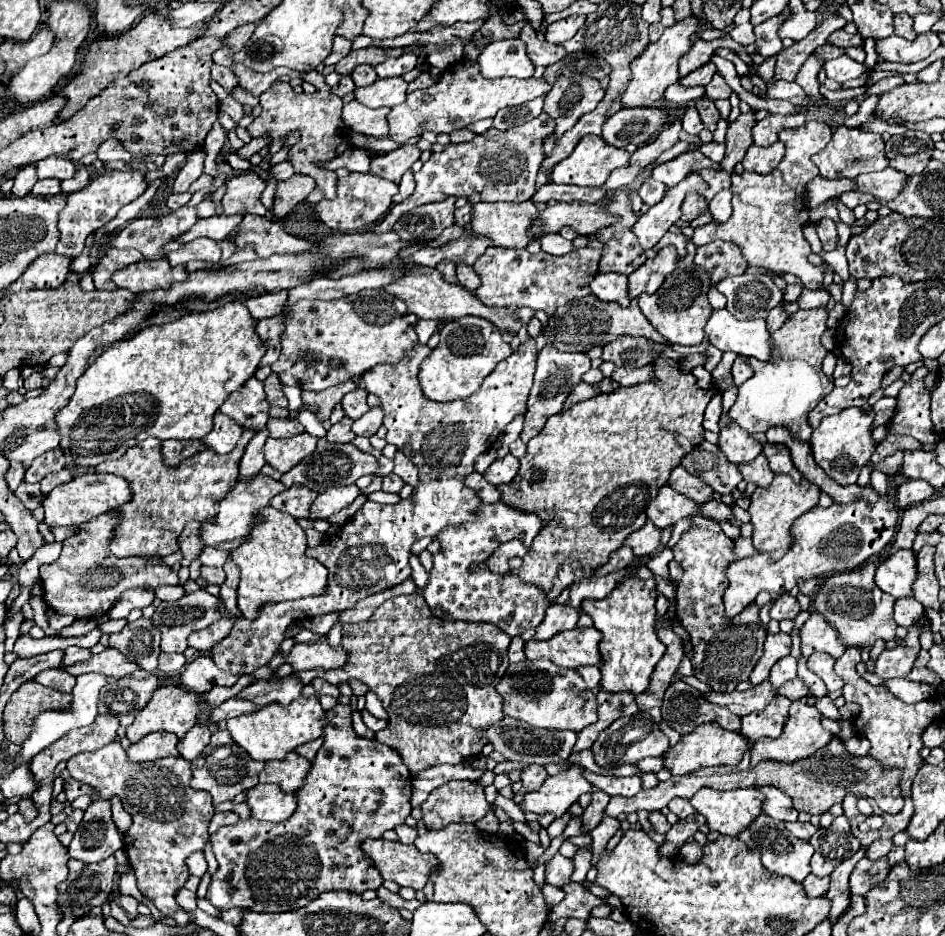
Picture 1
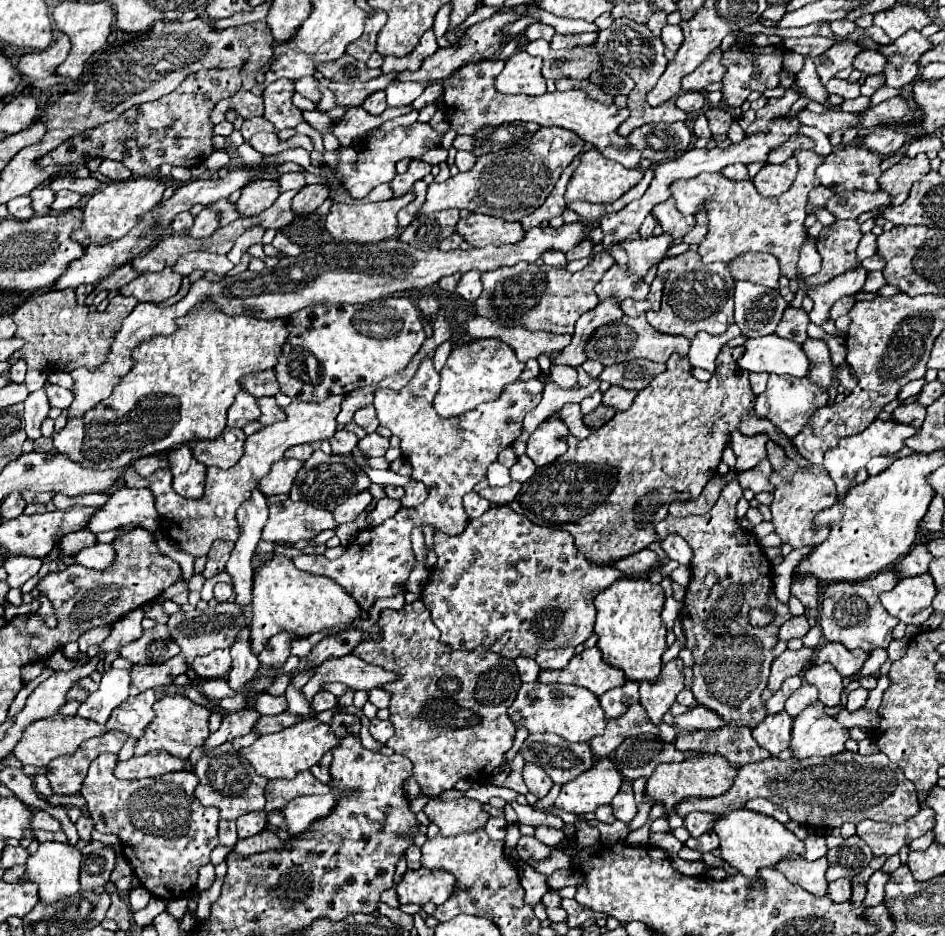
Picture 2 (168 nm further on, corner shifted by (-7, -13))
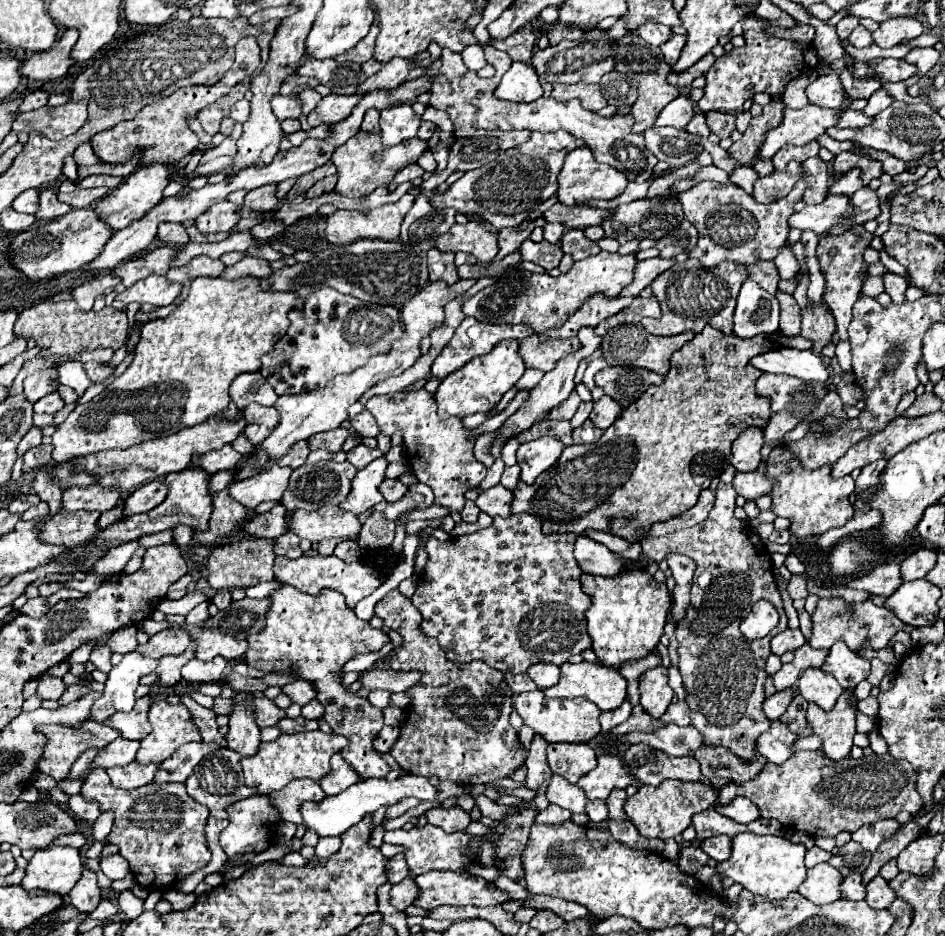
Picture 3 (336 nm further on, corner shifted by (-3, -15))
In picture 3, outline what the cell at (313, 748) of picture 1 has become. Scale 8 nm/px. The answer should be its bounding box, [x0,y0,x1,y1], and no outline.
[320,754,360,796]

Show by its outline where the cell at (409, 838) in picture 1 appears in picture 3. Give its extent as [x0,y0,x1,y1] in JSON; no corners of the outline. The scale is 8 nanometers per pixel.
[388,854,410,884]

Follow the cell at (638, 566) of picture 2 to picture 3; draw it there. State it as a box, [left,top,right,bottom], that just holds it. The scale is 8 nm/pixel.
[574,536,628,576]

